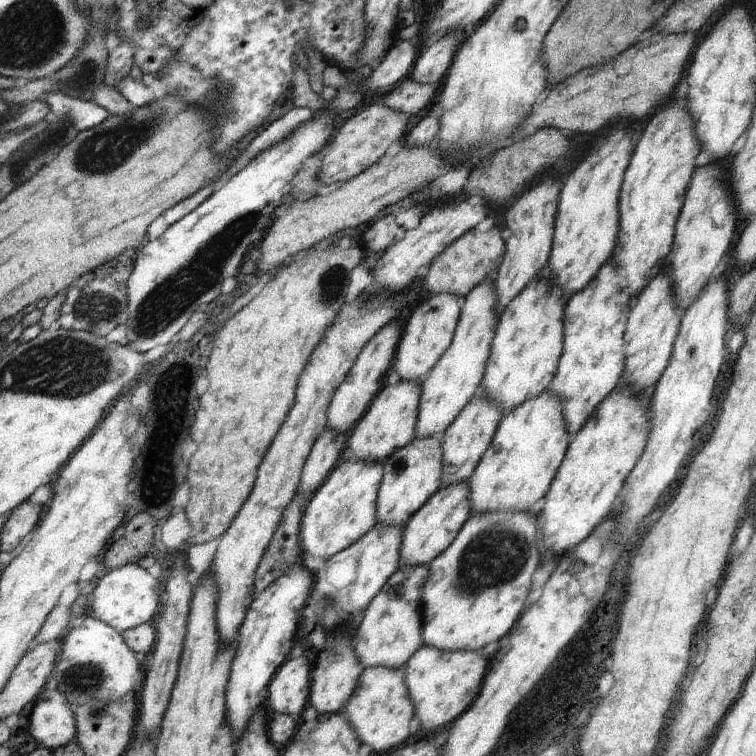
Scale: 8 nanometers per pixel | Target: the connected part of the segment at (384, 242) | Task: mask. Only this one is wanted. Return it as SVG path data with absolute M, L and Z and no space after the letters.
M386 215L376 220L364 232L361 242L365 248L373 252L381 252L401 242L401 239L406 237L407 231L398 222L395 222L394 216Z

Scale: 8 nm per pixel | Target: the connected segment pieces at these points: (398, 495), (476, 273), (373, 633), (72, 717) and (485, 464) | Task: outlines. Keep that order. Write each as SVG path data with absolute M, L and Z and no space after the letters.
M443 436L415 437L385 462L384 479L378 492L378 520L384 525L405 525L442 487Z
M493 226L485 232L471 229L463 233L433 264L428 266L423 284L434 294L453 293L463 298L464 294L469 293L475 285L493 276L495 266L501 264L502 258L503 242L499 238L497 228Z
M401 564L382 592L366 608L354 638L356 654L365 668L406 668L411 657L425 644L423 595L429 577L428 565Z
M58 690L44 691L29 714L30 729L41 746L54 751L78 736L76 714Z
M545 389L537 396L523 401L521 405L503 413L489 448L482 454L473 475L465 482L470 489L469 499L472 512L536 510L548 491L550 482L555 478L556 470L563 460L568 442L568 432L560 400L549 389Z

